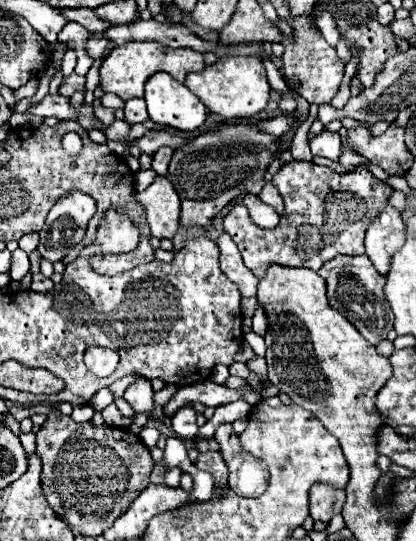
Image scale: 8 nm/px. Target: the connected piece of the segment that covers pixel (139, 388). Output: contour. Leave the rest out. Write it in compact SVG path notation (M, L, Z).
M148 379L134 381L124 393L124 399L130 403L130 407L136 413L150 413L154 409L152 397L154 397L154 391L152 391L152 385L150 385Z

